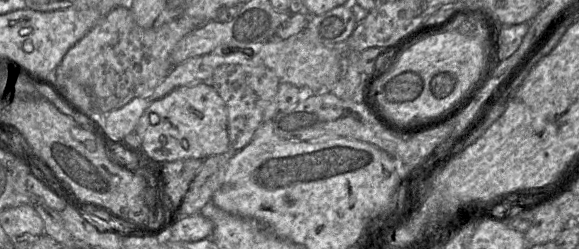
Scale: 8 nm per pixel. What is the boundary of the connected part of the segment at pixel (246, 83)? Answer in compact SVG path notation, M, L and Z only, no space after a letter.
M223 64L218 66L212 77L204 83L213 86L225 102L230 150L233 153L247 146L257 128L263 122L272 120L278 112L276 96L280 80L271 69L265 66Z

